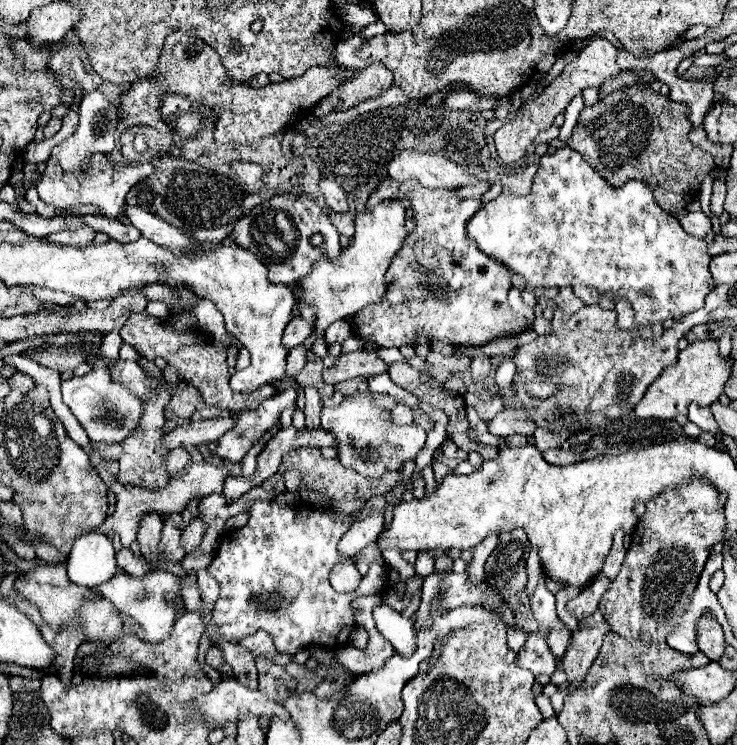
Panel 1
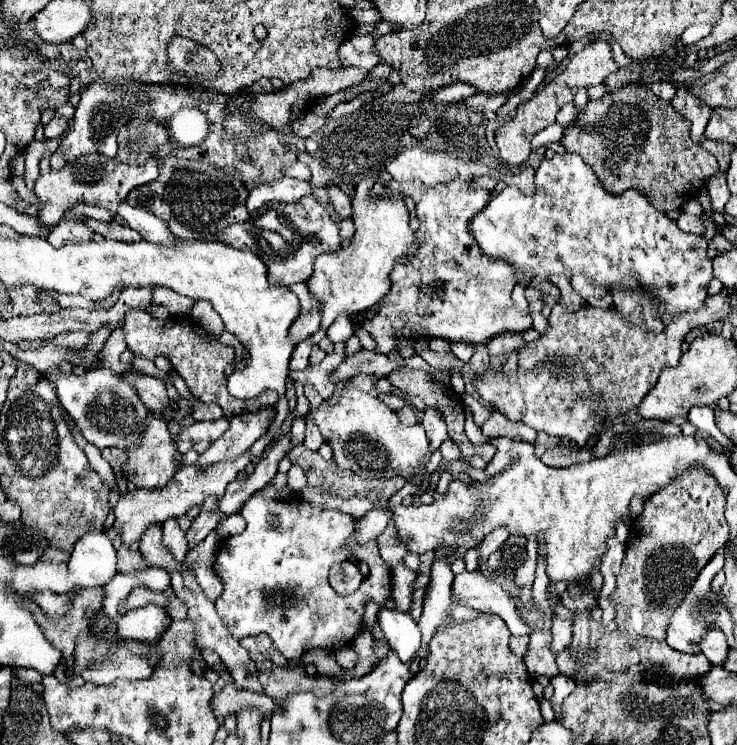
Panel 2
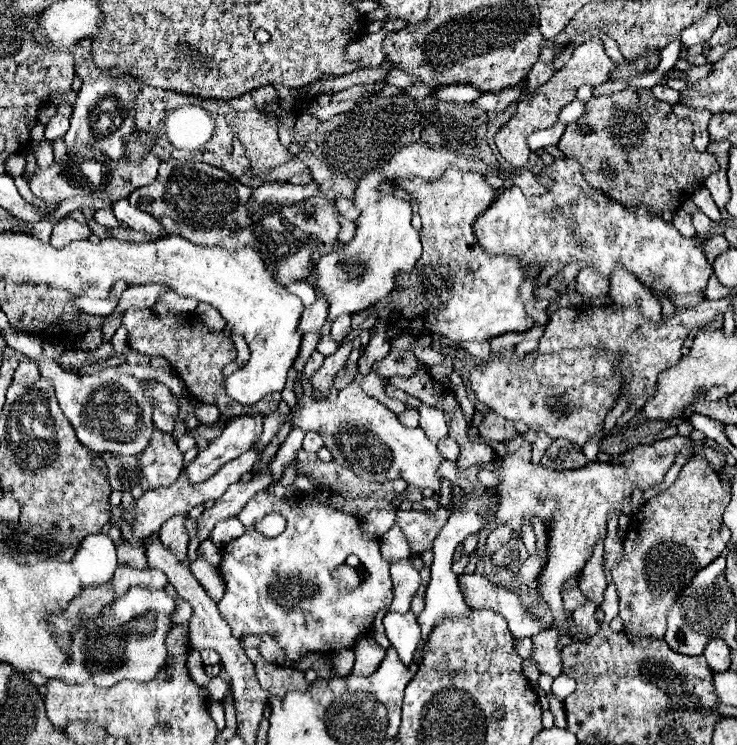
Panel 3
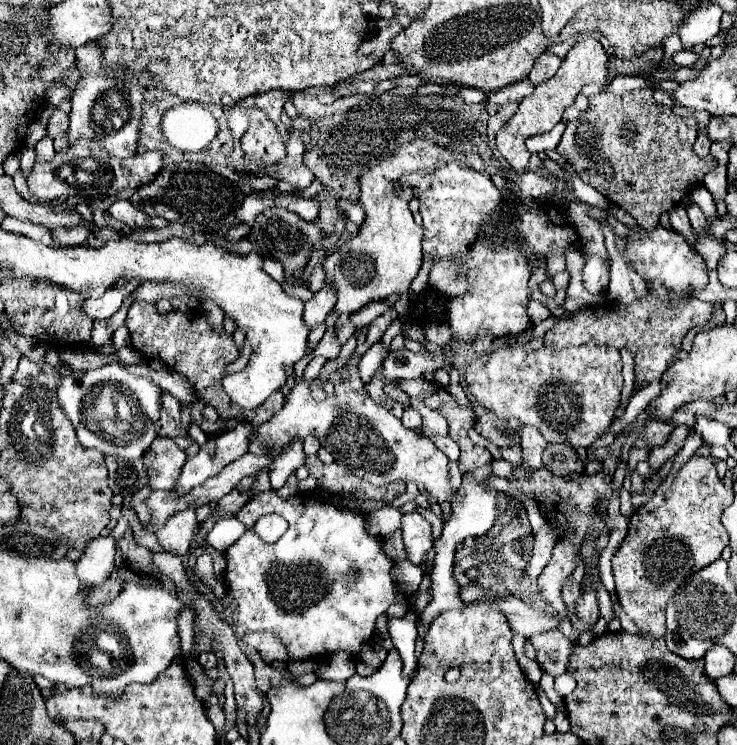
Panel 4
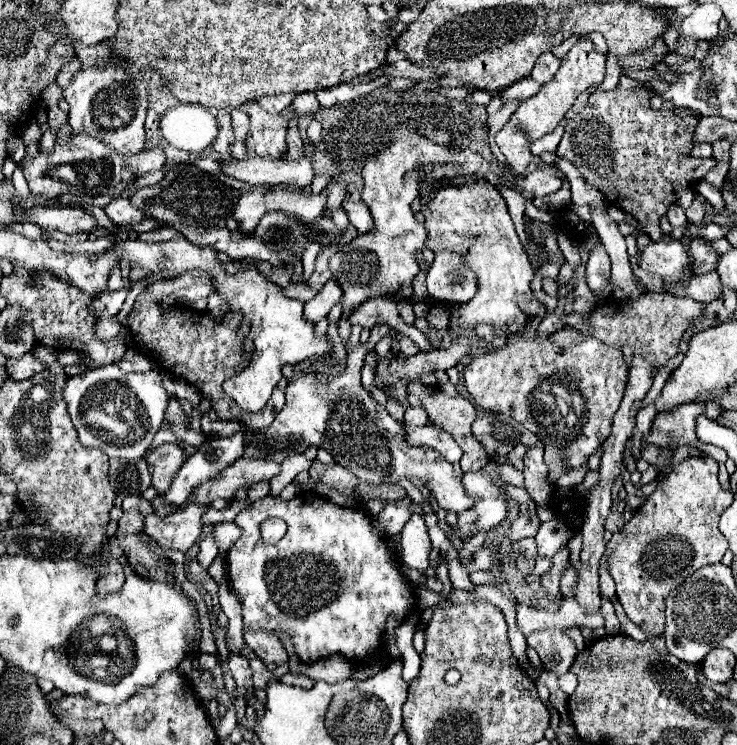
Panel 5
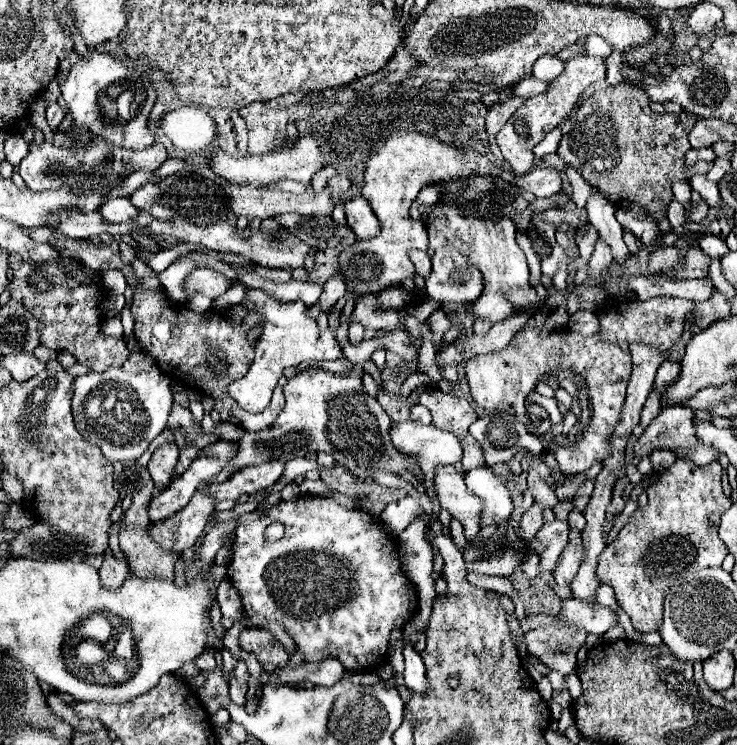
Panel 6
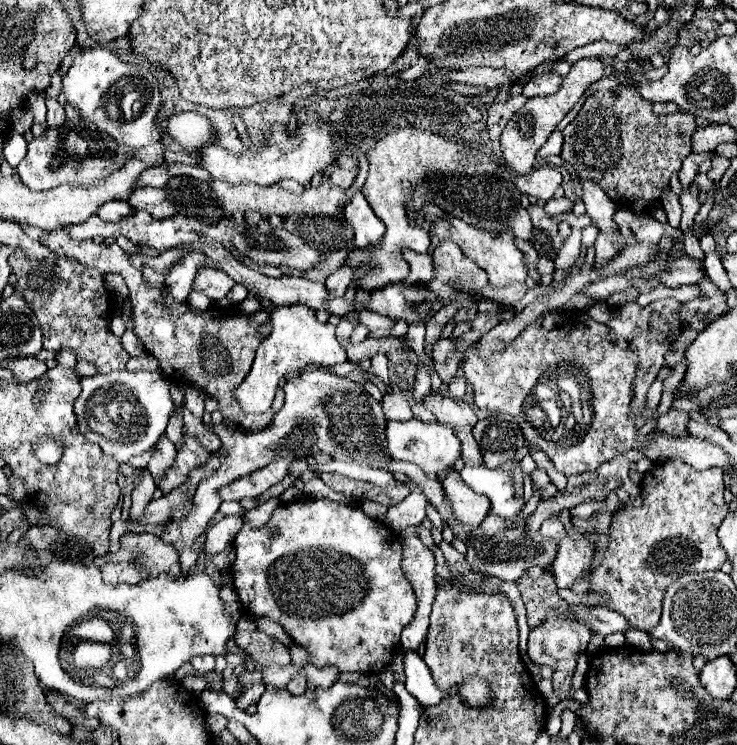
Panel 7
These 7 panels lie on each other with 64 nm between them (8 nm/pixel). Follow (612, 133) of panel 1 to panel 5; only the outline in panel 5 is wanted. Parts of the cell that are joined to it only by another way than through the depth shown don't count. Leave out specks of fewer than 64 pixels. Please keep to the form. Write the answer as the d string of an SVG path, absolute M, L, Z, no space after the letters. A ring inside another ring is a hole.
M636 88L636 90L610 90L610 92L594 92L588 98L586 108L572 120L568 120L564 128L564 136L556 150L558 158L570 160L582 178L598 188L610 206L632 214L640 224L644 224L646 234L656 242L662 236L658 226L660 218L667 213L668 208L678 200L678 188L694 188L698 178L706 176L714 166L714 158L692 158L690 150L694 146L692 136L698 120L688 116L678 116L672 110L654 110L650 106L652 90Z

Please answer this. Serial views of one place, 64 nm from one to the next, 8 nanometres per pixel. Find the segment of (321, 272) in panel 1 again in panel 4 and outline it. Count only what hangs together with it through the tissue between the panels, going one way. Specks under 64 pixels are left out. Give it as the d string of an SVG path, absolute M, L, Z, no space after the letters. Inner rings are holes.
M386 164L368 168L368 172L364 172L360 176L358 206L362 206L366 210L366 222L362 224L356 238L352 238L344 246L340 246L340 250L326 256L322 262L322 268L326 272L326 286L332 286L338 296L336 306L334 306L336 314L354 314L370 302L384 300L390 294L400 294L410 288L410 282L416 278L420 264L422 264L422 244L420 244L422 242L422 228L414 222L414 218L408 210L410 198L412 198L412 190L402 188L398 184L396 172L388 170Z

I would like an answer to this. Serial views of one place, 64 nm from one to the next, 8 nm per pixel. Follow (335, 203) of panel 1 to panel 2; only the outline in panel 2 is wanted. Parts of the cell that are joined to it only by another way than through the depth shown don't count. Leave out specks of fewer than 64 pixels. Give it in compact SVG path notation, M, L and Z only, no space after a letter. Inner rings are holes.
M326 186L328 190L328 200L332 204L332 208L338 212L340 218L350 218L352 216L352 204L350 204L350 198L336 186Z

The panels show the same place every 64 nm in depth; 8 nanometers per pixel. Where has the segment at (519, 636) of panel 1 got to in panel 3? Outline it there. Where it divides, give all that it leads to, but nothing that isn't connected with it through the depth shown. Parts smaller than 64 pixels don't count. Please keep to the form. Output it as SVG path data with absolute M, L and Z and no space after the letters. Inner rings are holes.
M530 638L514 640L514 650L516 650L522 658L530 658L530 656L532 656L532 640L530 640Z

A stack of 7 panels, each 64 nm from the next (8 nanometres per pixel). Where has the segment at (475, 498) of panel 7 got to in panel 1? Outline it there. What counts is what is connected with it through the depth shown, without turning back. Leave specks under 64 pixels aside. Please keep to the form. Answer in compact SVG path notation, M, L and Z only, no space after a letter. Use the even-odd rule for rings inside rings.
M346 396L340 406L322 408L320 420L322 420L322 428L334 432L338 438L338 446L336 446L338 448L338 460L344 466L358 470L358 474L362 474L362 476L382 476L388 470L400 470L406 460L416 458L416 454L420 452L420 448L426 442L426 432L420 426L414 426L414 424L412 426L394 426L394 424L390 424L388 422L388 410L380 408L368 396Z

